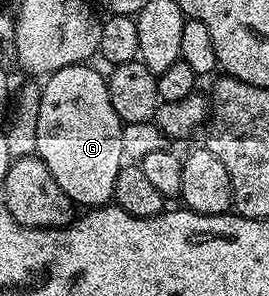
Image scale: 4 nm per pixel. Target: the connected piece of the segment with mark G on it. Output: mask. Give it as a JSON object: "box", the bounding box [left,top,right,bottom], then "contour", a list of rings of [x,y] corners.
{"box":[36,62,123,209],"contour":[[[88,62],[71,64],[50,74],[41,88],[38,115],[36,156],[47,165],[51,177],[59,181],[59,189],[81,209],[104,207],[112,200],[115,177],[123,165],[123,122],[112,108],[106,76],[91,66]]]}

